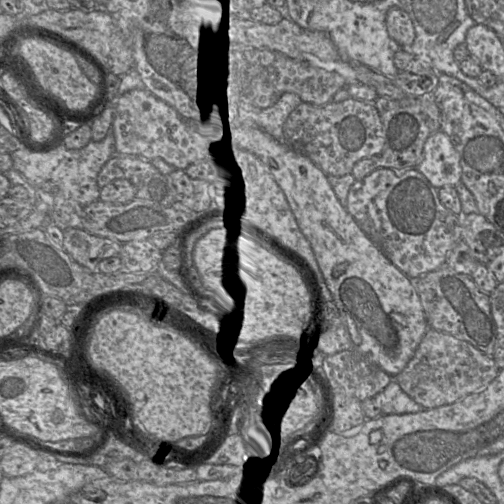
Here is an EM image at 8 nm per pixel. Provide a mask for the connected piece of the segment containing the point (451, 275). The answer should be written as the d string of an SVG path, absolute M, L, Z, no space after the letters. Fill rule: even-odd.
M442 266L411 280L430 328L451 334L492 356L497 340L497 328L491 312L490 297L479 290L471 276Z

